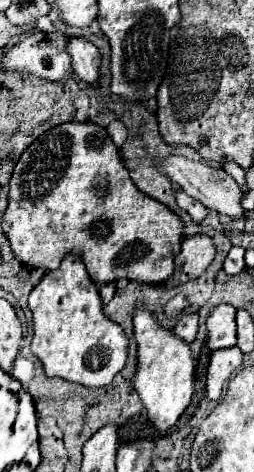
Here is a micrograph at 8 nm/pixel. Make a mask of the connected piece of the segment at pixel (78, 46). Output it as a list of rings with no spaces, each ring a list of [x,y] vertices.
[[[70,37],[68,39],[68,51],[72,57],[72,67],[76,75],[86,81],[96,85],[98,81],[98,67],[100,67],[100,53],[94,43],[82,37]]]

